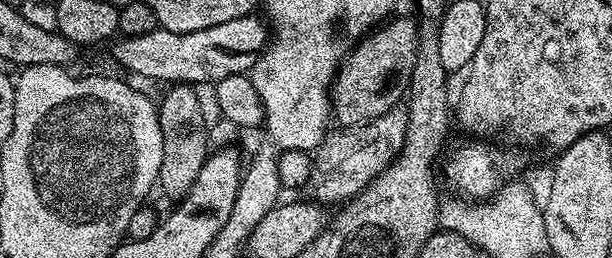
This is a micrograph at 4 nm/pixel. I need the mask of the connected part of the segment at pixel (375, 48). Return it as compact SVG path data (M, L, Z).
M393 17L386 25L383 25L380 28L382 30L378 34L373 33L371 36L368 36L373 36L373 38L365 37L363 39L365 42L362 43L353 54L351 51L351 53L341 61L336 71L336 79L333 80L330 91L330 101L332 103L331 117L335 119L335 121L337 118L337 120L340 121L339 125L341 127L361 126L370 120L378 120L378 116L391 114L393 108L401 105L401 103L405 101L408 85L412 82L412 73L414 72L418 22L415 17L395 18L396 17Z

